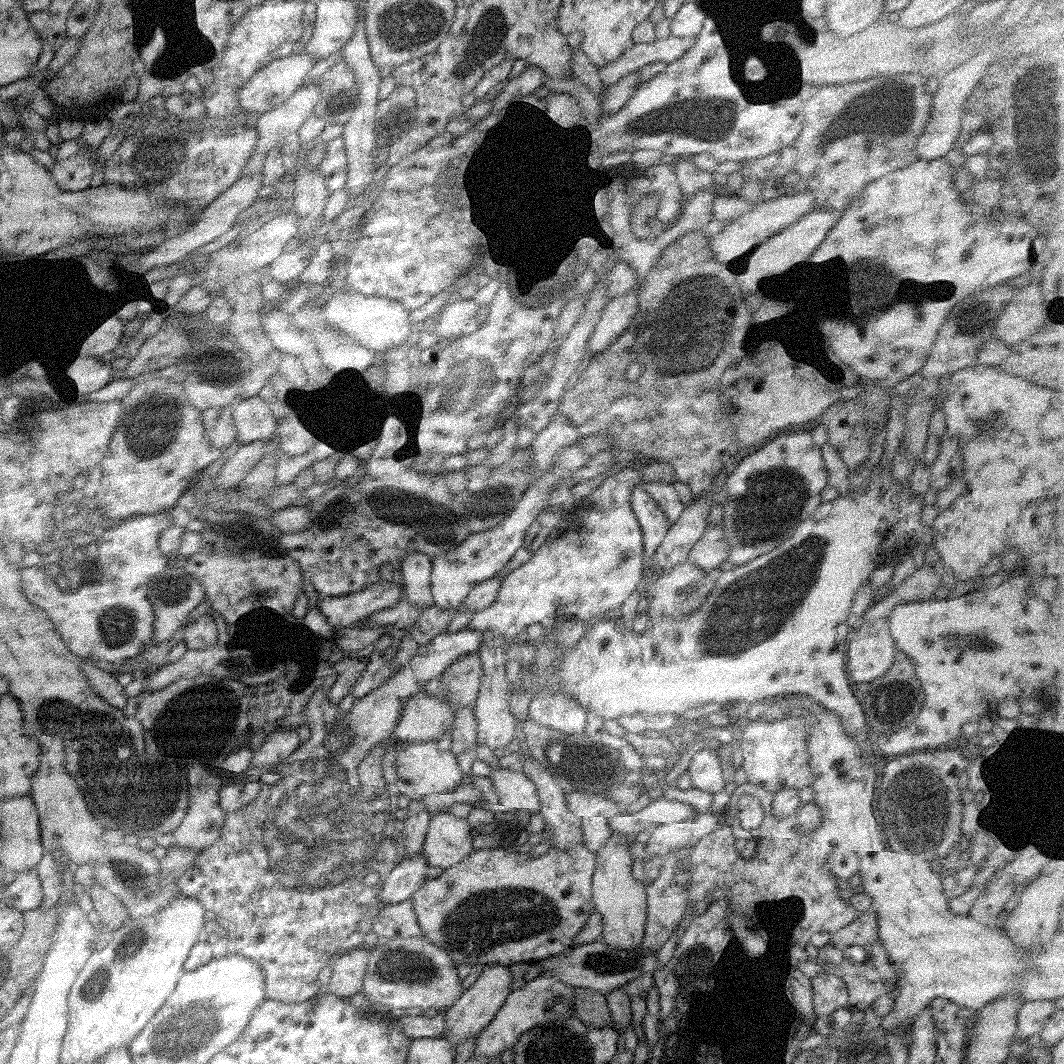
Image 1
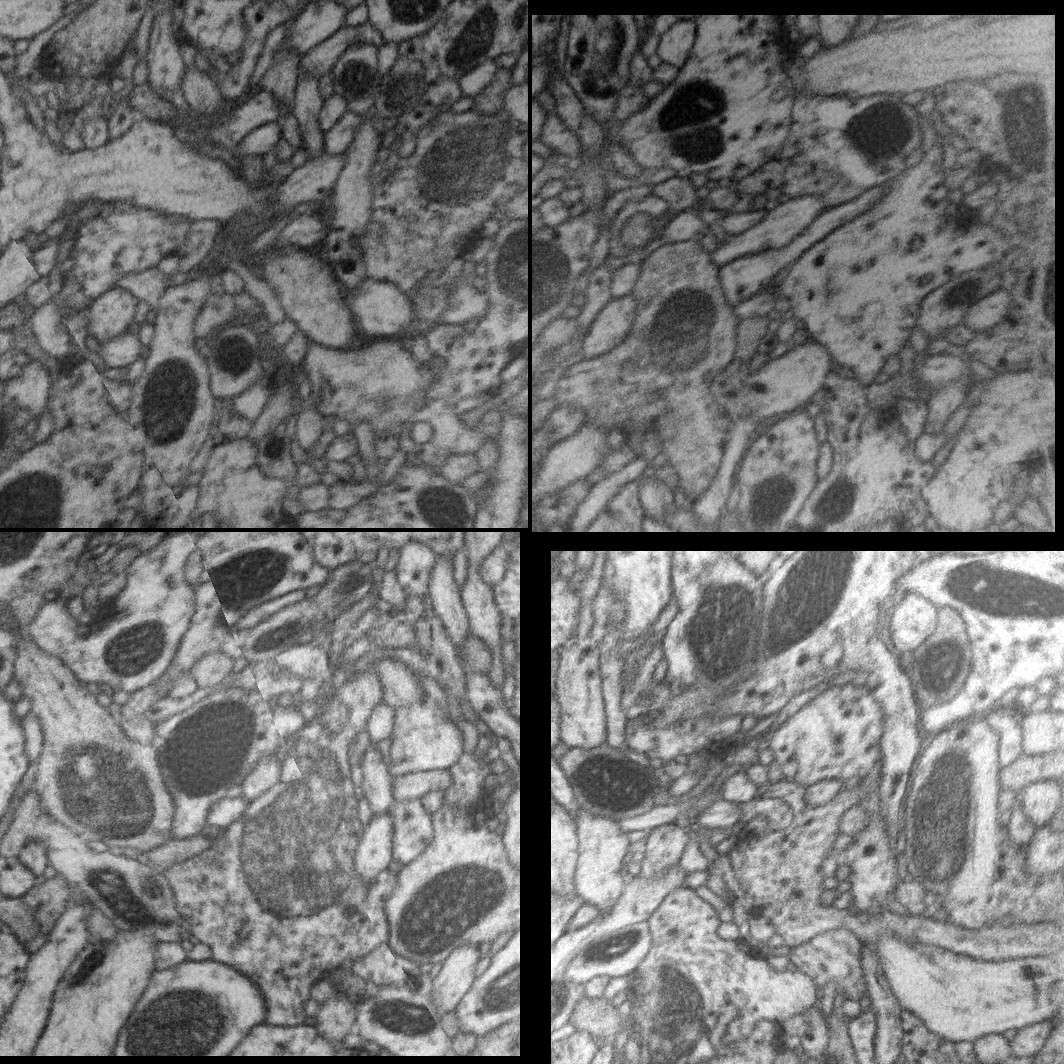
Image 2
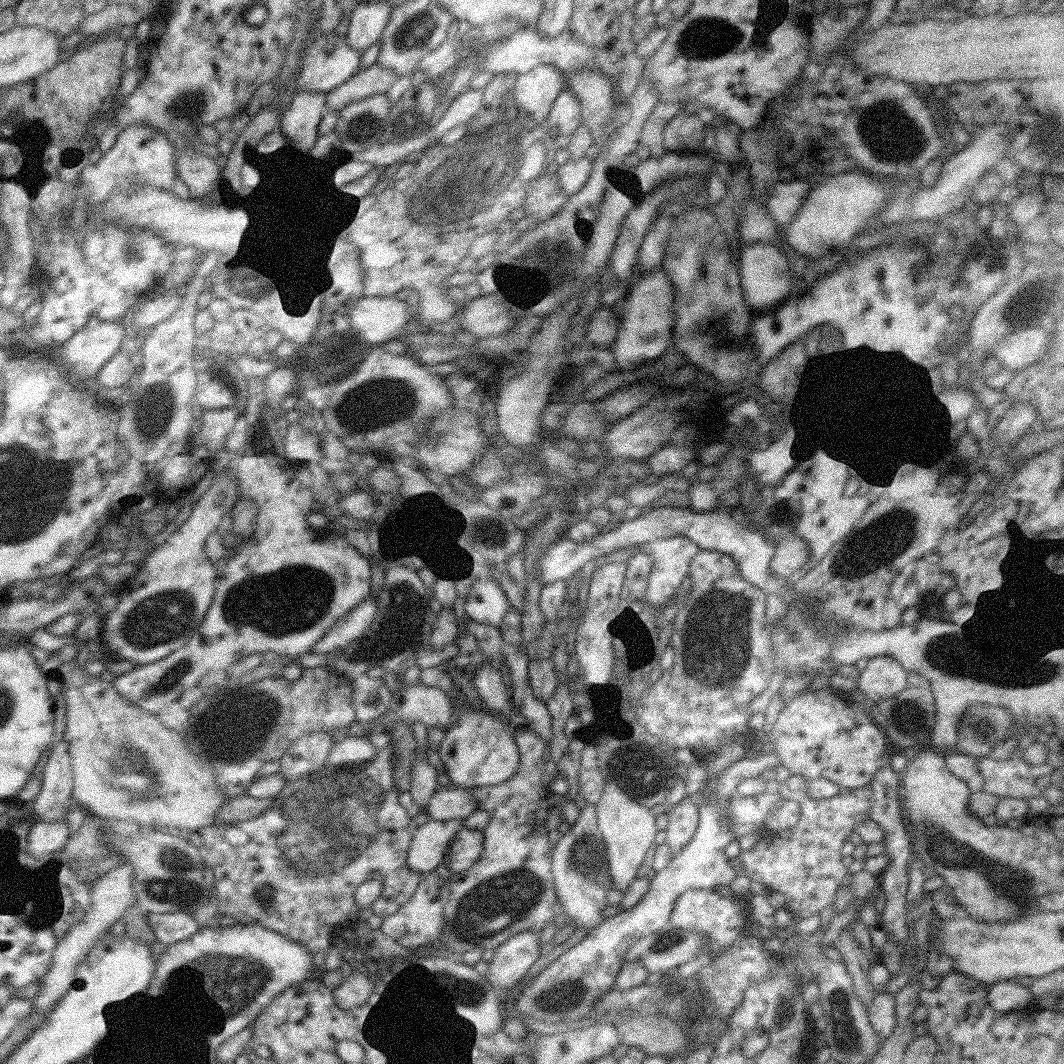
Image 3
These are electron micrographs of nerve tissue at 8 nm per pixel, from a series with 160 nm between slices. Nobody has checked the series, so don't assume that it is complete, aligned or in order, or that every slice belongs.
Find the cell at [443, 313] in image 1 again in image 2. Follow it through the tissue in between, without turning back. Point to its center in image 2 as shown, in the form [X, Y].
[467, 303]

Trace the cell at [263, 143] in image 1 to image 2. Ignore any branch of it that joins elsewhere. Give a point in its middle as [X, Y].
[319, 61]

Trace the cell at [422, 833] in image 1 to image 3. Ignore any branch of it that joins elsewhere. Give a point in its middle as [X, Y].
[424, 782]

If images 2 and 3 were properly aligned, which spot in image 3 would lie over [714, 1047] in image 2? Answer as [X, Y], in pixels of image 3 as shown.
[744, 1048]

